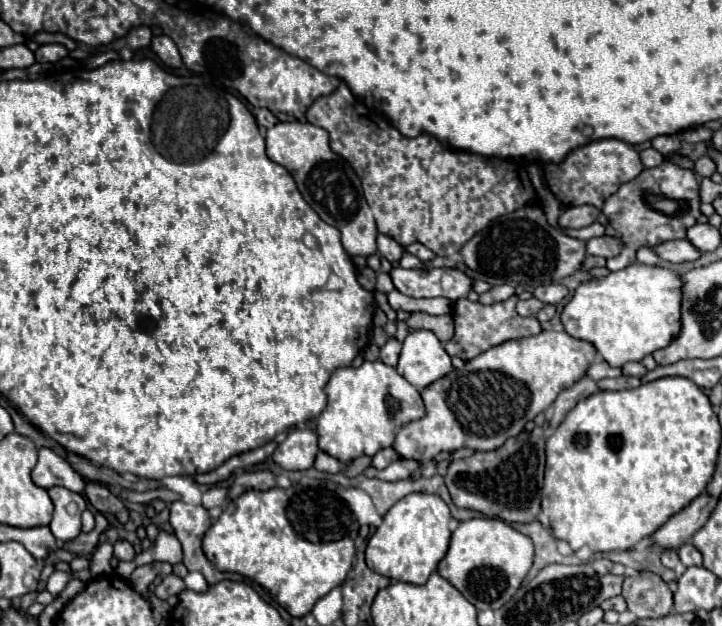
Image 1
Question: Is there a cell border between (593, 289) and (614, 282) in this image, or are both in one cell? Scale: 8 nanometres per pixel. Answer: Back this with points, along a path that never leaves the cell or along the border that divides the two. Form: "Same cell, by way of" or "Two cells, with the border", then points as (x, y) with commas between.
Same cell, by way of (603, 289)

